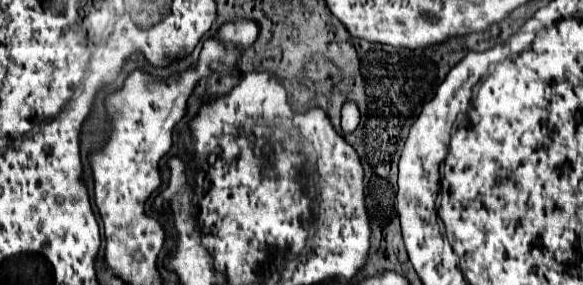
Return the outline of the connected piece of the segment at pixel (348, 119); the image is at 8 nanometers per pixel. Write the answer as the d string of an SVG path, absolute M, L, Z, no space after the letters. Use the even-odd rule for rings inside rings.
M347 100L343 104L343 112L341 112L341 128L345 132L353 132L357 126L359 126L359 106L353 102L353 100Z

